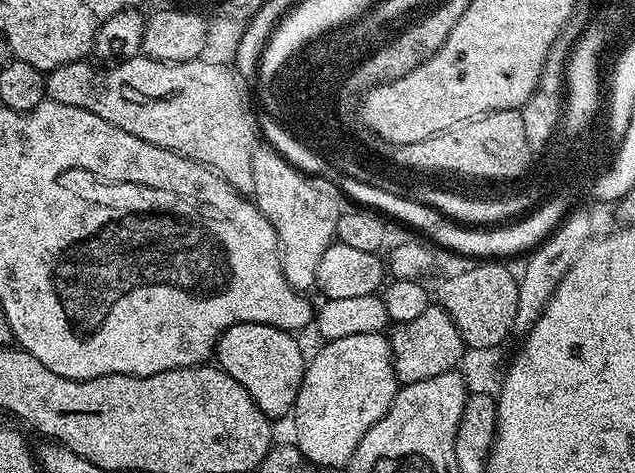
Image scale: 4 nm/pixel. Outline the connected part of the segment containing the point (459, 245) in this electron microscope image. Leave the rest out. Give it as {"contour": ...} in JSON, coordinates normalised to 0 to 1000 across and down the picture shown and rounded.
{"contour":[[[545,381],[543,393],[537,400],[539,408],[543,412],[545,423],[559,427],[557,431],[567,433],[575,442],[586,442],[602,457],[614,459],[613,455],[620,455],[625,463],[633,463],[638,471],[646,471],[657,488],[665,488],[671,497],[674,512],[677,516],[690,514],[694,522],[702,522],[707,531],[715,531],[720,539],[753,539],[750,545],[757,552],[769,550],[772,543],[795,543],[789,539],[808,539],[802,543],[814,543],[814,539],[822,531],[822,535],[831,535],[839,529],[841,522],[850,522],[879,480],[883,478],[887,465],[896,450],[890,442],[888,416],[879,416],[876,427],[865,429],[865,438],[857,438],[850,452],[841,455],[839,463],[827,465],[827,471],[819,471],[819,476],[805,476],[797,469],[794,476],[734,476],[728,469],[718,467],[718,463],[710,463],[702,455],[696,455],[693,446],[688,446],[682,438],[674,438],[672,431],[655,431],[652,427],[631,427],[631,421],[619,419],[616,412],[600,410],[600,404],[589,404],[589,400],[581,395],[573,395],[567,387],[554,387]]]}

